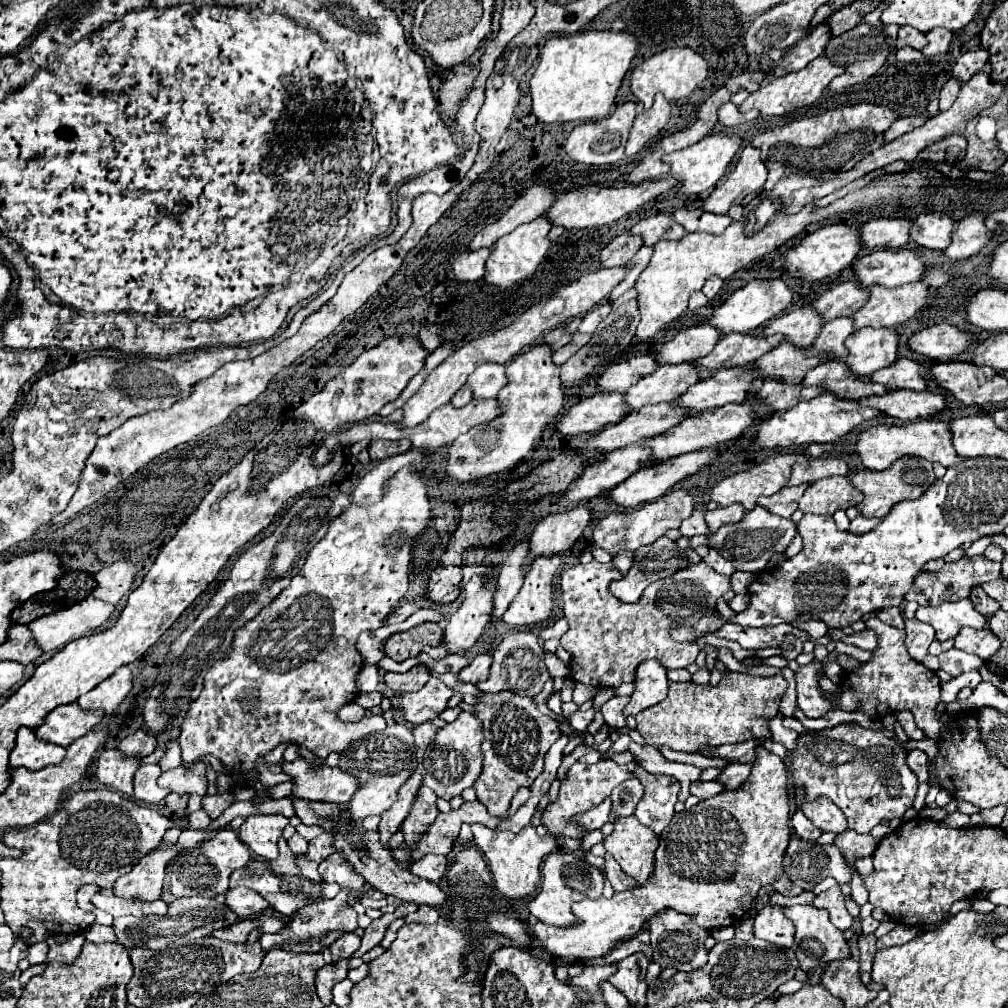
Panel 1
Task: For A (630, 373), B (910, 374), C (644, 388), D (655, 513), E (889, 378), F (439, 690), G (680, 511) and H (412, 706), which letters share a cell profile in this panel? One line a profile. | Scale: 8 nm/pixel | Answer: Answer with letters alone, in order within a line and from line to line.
A
B E
C
D G
F H

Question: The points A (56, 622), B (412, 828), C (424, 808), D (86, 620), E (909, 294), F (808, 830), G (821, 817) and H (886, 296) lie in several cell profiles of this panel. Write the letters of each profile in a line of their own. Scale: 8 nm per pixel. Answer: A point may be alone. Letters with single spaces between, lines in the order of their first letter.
A D
B C
E H
F
G

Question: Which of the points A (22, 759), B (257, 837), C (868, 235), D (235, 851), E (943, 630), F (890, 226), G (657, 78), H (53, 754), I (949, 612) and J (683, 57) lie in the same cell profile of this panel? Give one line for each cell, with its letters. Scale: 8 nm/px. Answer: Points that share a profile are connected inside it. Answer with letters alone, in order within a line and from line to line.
A H
B
C F
D
E I
G J

